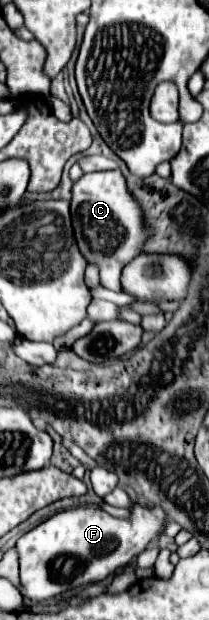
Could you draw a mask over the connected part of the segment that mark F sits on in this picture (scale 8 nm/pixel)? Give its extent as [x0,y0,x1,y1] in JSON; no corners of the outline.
[17,502,167,600]

